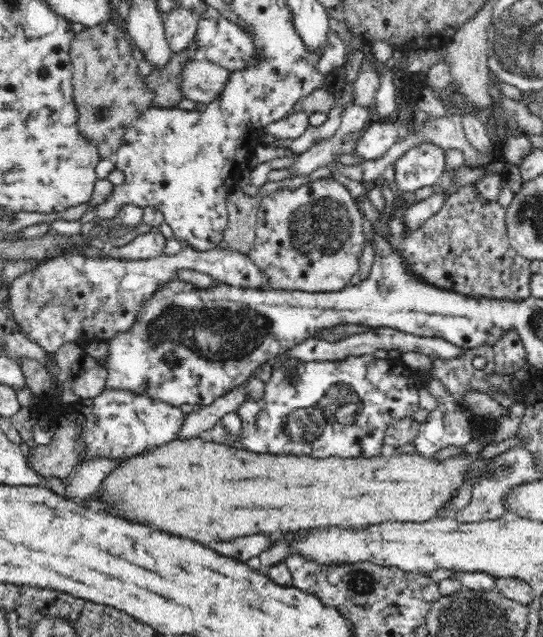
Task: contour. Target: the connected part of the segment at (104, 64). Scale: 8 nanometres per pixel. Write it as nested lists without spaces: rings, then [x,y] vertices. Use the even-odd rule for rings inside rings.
[[[110,21],[91,29],[84,28],[75,35],[70,45],[77,128],[81,135],[97,146],[100,159],[110,158],[121,145],[123,133],[143,111],[153,106],[153,92],[137,70],[138,60],[133,57],[133,50],[121,28]]]

